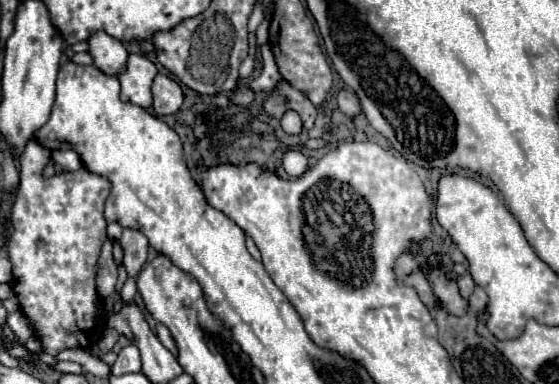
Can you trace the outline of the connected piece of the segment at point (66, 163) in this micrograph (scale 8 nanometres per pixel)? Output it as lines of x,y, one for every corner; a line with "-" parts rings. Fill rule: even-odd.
67,149
67,151
53,151
51,157
53,157
55,163
59,163
65,171
75,171
75,169
79,169
79,167
83,165
83,163
81,163
81,157
79,157
75,151
71,151
71,149

